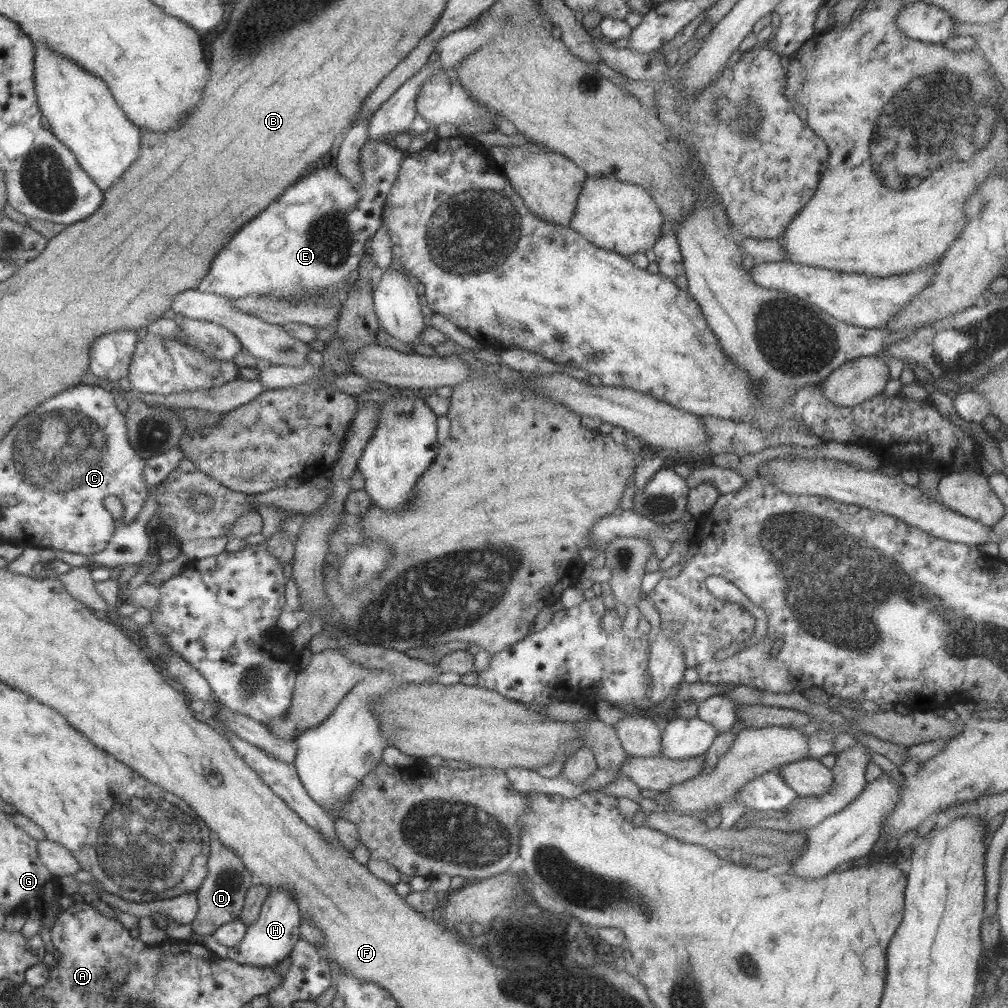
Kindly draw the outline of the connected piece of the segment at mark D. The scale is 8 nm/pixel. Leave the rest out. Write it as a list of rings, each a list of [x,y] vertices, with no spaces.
[[[209,831],[209,852],[206,861],[206,876],[195,891],[198,911],[191,922],[194,939],[202,935],[211,935],[222,924],[234,921],[241,912],[247,889],[253,885],[251,872],[245,868],[241,858],[223,846],[217,836]]]

